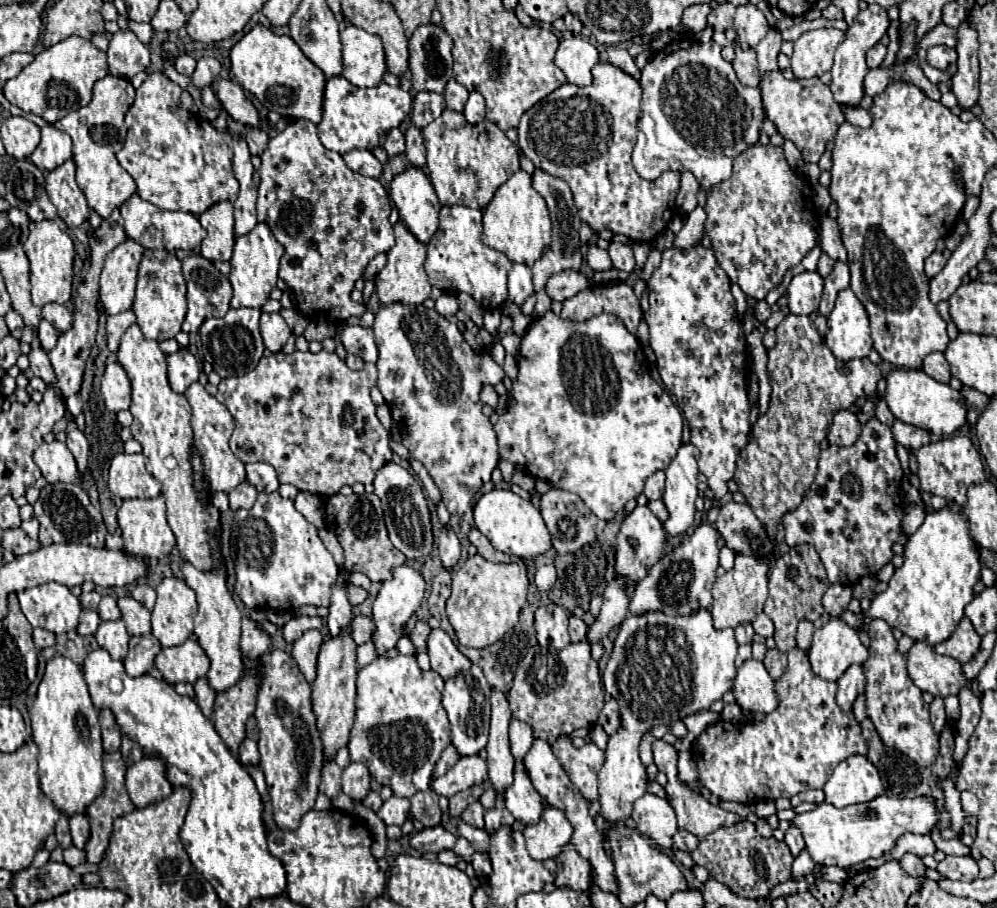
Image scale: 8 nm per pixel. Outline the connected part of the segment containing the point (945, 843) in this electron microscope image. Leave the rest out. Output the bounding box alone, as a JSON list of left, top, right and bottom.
[931,828,971,856]

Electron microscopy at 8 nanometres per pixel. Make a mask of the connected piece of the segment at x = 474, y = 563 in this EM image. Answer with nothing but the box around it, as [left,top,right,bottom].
[447,556,529,648]

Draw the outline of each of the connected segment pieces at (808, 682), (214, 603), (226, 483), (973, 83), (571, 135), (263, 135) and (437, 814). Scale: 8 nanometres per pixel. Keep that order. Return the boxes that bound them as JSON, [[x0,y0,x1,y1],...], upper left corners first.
[[693,648,867,804],[183,562,243,692],[183,382,245,494],[951,20,979,110],[519,62,681,242],[245,128,269,156],[411,790,441,826]]

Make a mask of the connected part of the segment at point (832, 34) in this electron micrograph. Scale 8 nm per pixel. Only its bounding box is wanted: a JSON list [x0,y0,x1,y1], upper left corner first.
[791,28,845,78]

